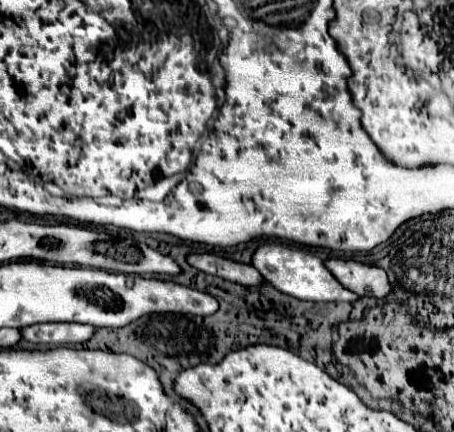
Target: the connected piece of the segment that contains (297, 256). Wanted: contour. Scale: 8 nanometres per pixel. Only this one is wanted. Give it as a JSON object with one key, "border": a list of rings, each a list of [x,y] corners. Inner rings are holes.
{"border":[[[264,243],[260,245],[252,255],[252,267],[258,269],[258,273],[264,277],[266,283],[276,287],[278,291],[306,301],[356,301],[358,295],[342,287],[336,277],[326,269],[324,261],[320,261],[316,255],[306,253],[302,249],[290,249],[280,243]]]}

